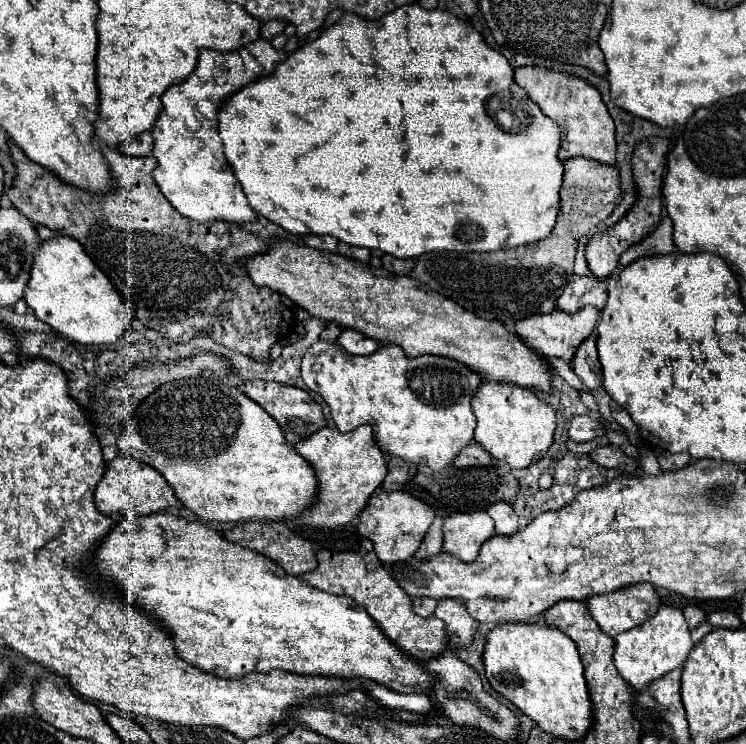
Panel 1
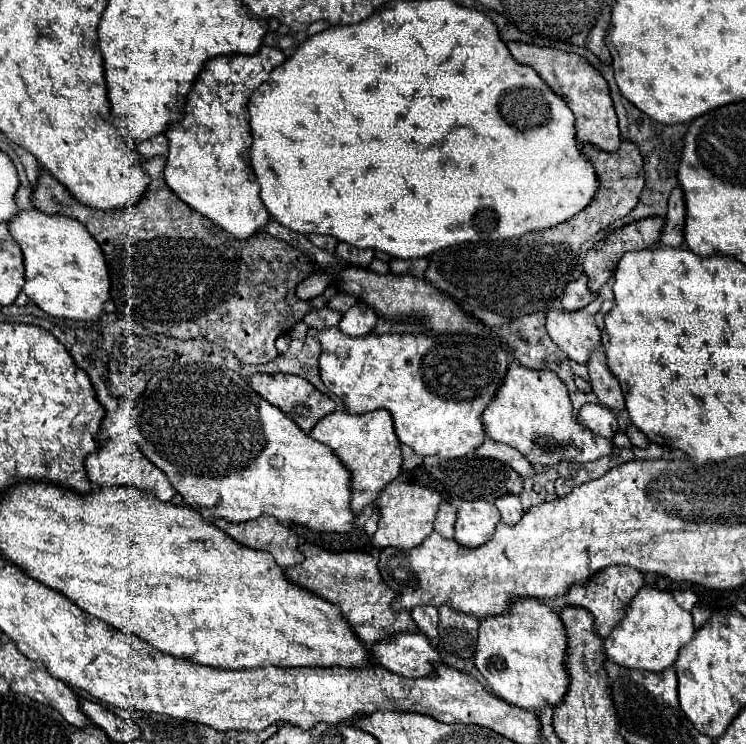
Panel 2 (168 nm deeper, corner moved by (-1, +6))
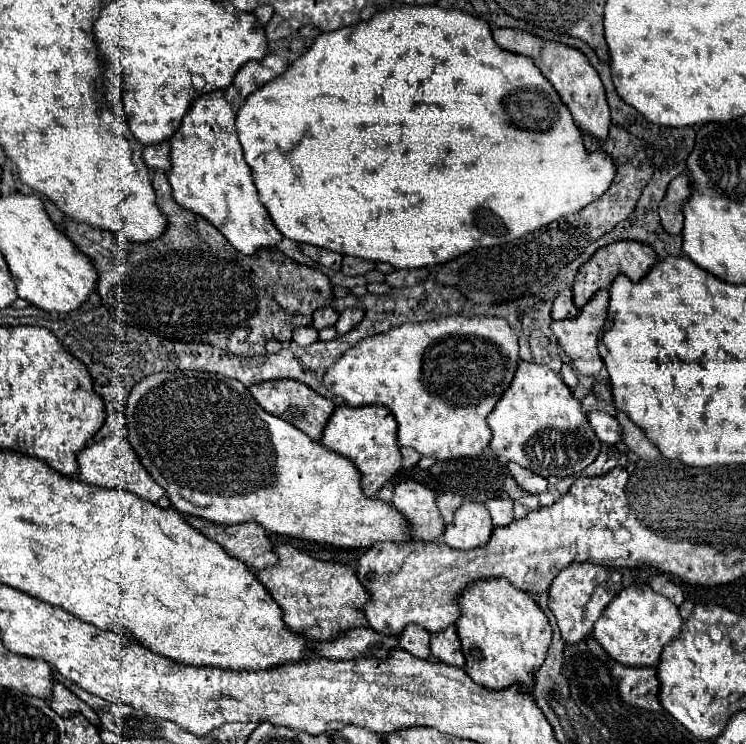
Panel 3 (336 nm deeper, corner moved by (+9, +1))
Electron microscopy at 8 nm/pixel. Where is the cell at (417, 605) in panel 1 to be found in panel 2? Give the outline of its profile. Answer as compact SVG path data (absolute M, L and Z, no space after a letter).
M417 606L413 610L413 620L417 628L437 644L437 608L435 606Z

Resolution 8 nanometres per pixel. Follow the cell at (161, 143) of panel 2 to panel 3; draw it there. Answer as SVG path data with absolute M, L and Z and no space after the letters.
M163 141L163 143L159 143L159 145L145 147L145 151L143 151L143 159L145 159L147 167L151 167L151 169L161 169L161 171L167 173L167 171L171 169L169 151L171 151L169 141Z

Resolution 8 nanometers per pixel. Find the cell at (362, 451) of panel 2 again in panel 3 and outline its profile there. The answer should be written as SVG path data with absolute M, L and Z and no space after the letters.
M383 405L337 407L323 431L321 443L343 457L349 457L357 465L363 477L363 493L367 497L375 497L381 491L381 487L401 467L401 451L397 443L397 421L393 413Z

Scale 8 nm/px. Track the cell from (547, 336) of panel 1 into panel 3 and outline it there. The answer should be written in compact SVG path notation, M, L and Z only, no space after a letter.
M601 289L599 293L593 295L593 299L581 309L581 313L575 319L569 319L569 321L553 321L551 323L551 329L557 335L561 347L571 357L573 367L581 375L593 375L595 377L603 369L603 359L599 357L599 351L597 351L597 339L599 339L599 333L603 331L605 321L607 321L605 319L607 307L609 307L609 289Z

